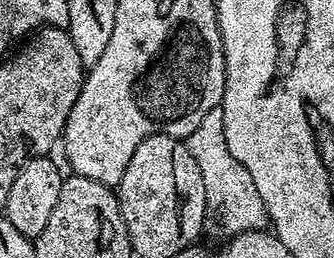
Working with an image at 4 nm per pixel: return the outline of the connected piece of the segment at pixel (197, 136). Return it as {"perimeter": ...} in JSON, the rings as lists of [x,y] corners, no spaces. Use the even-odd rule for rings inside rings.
{"perimeter":[[[223,107],[210,110],[202,122],[198,122],[195,128],[187,137],[186,143],[190,150],[190,158],[194,158],[194,163],[198,165],[198,171],[202,174],[202,186],[206,186],[206,202],[211,219],[216,219],[220,225],[216,232],[223,238],[231,238],[243,232],[258,232],[269,227],[270,221],[268,211],[264,209],[264,203],[258,194],[258,186],[254,186],[254,178],[250,178],[250,170],[230,154],[230,146],[226,146],[226,130],[224,129]]]}

